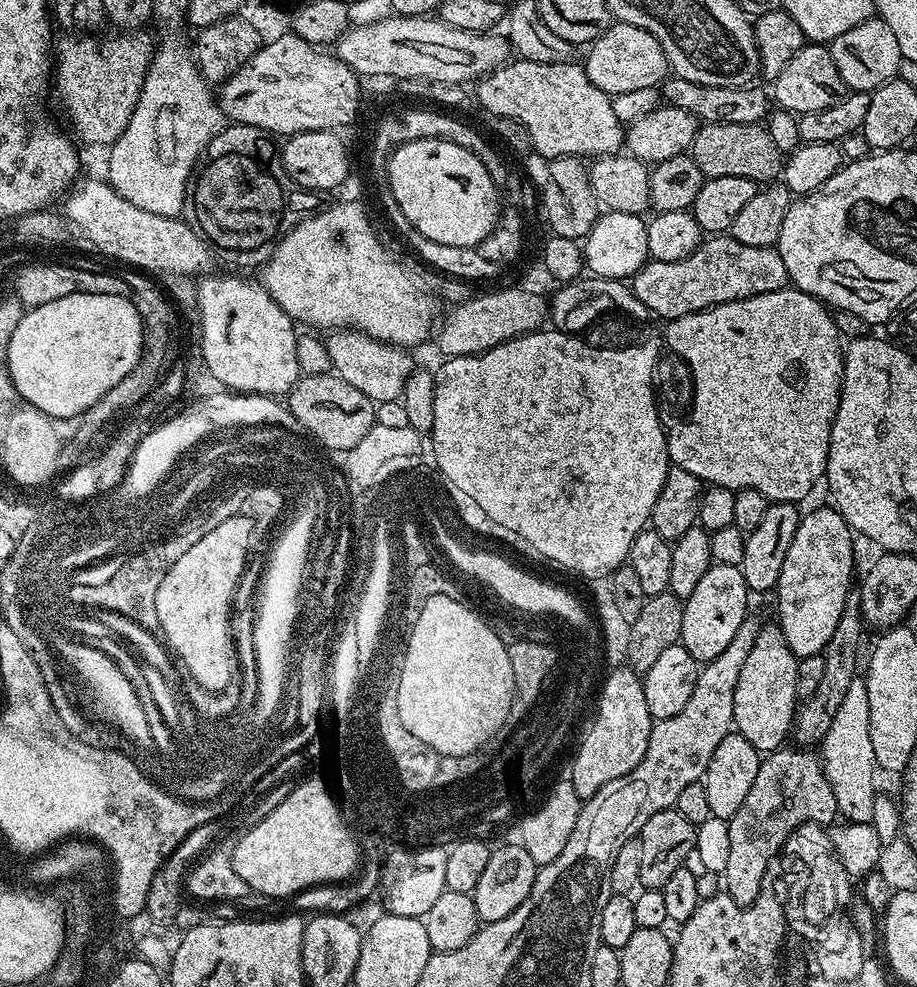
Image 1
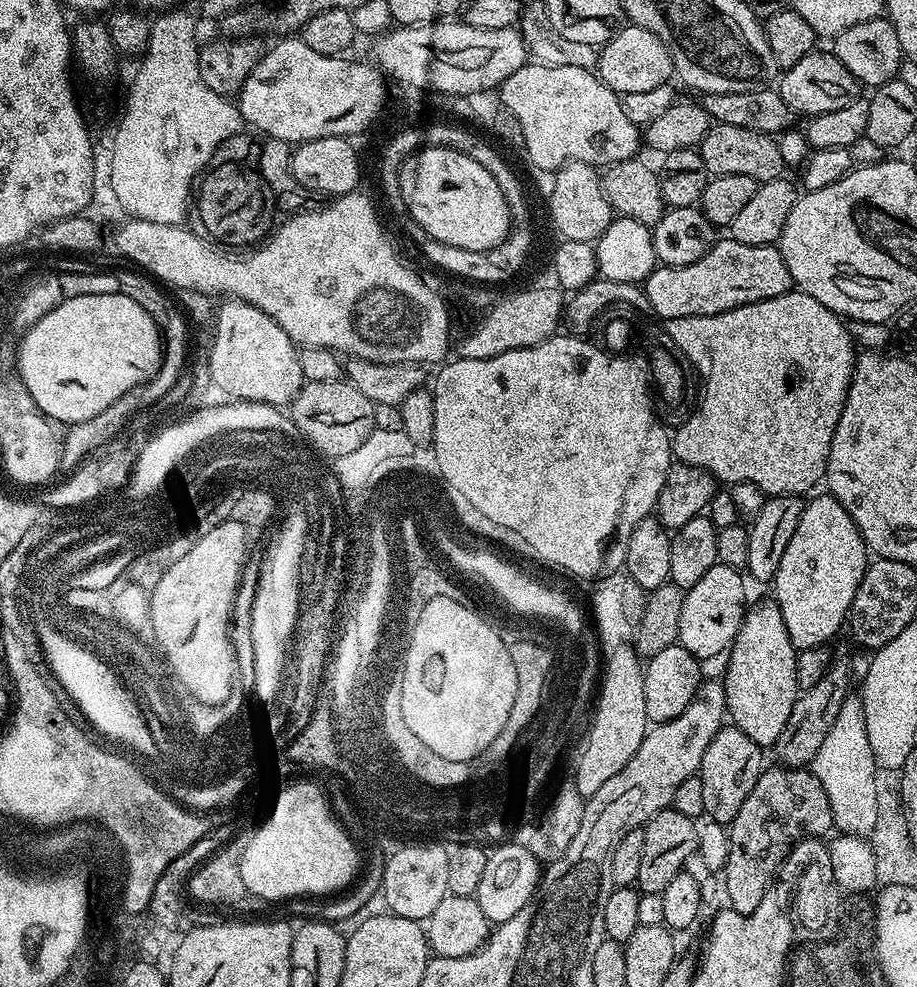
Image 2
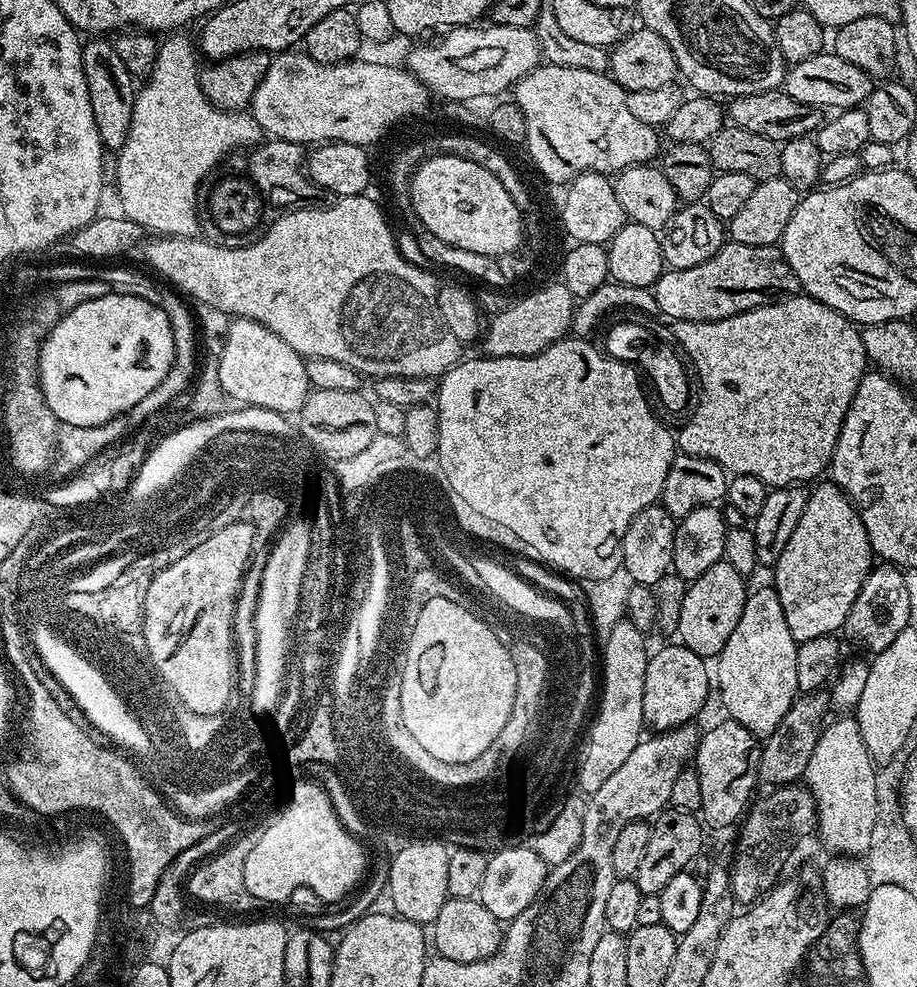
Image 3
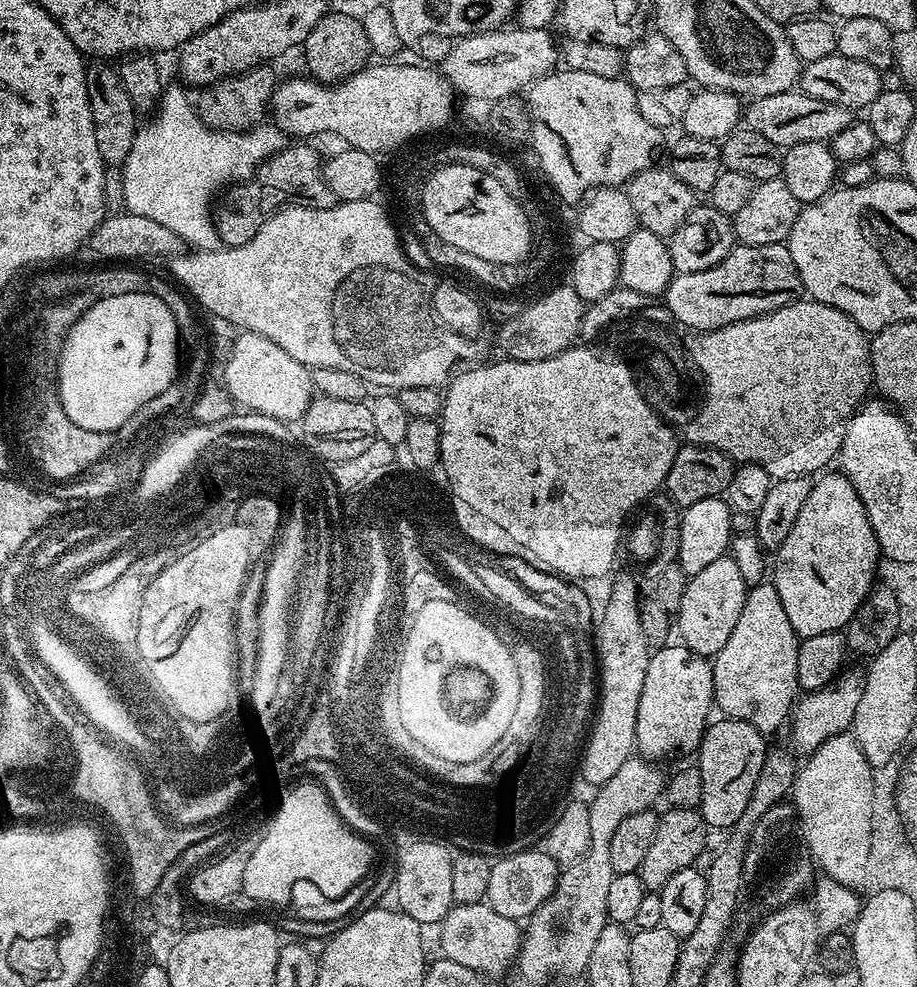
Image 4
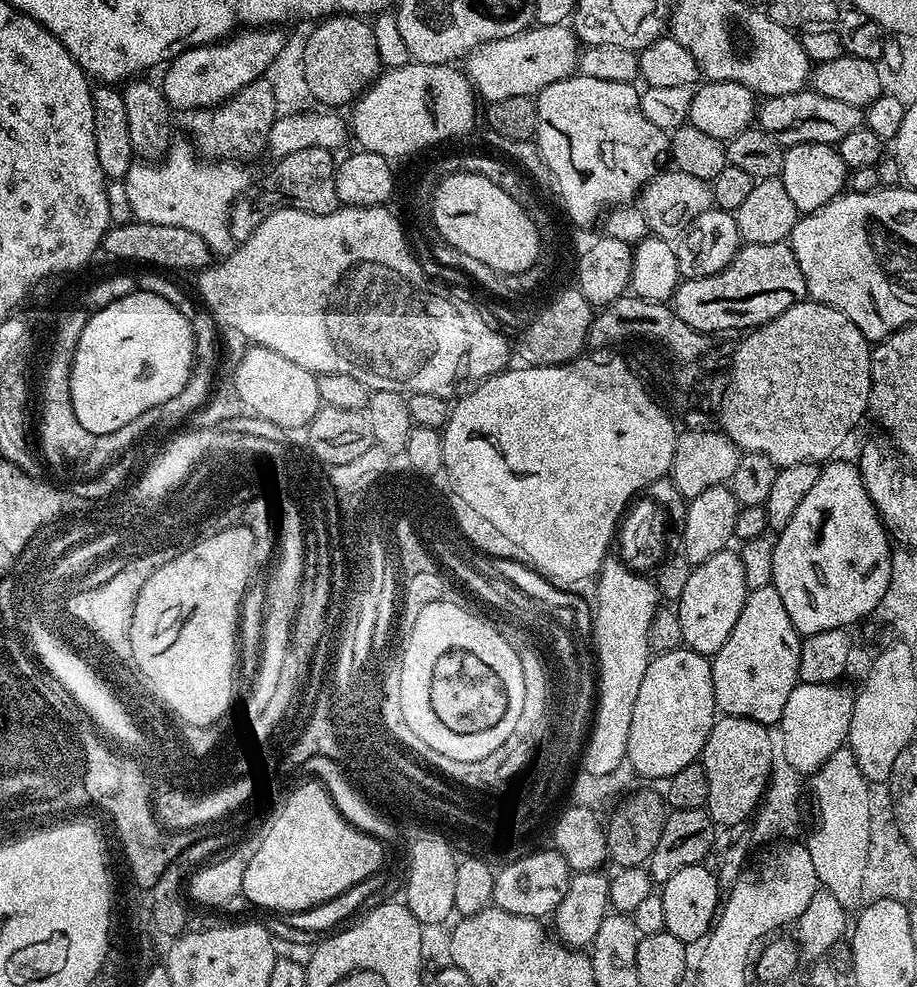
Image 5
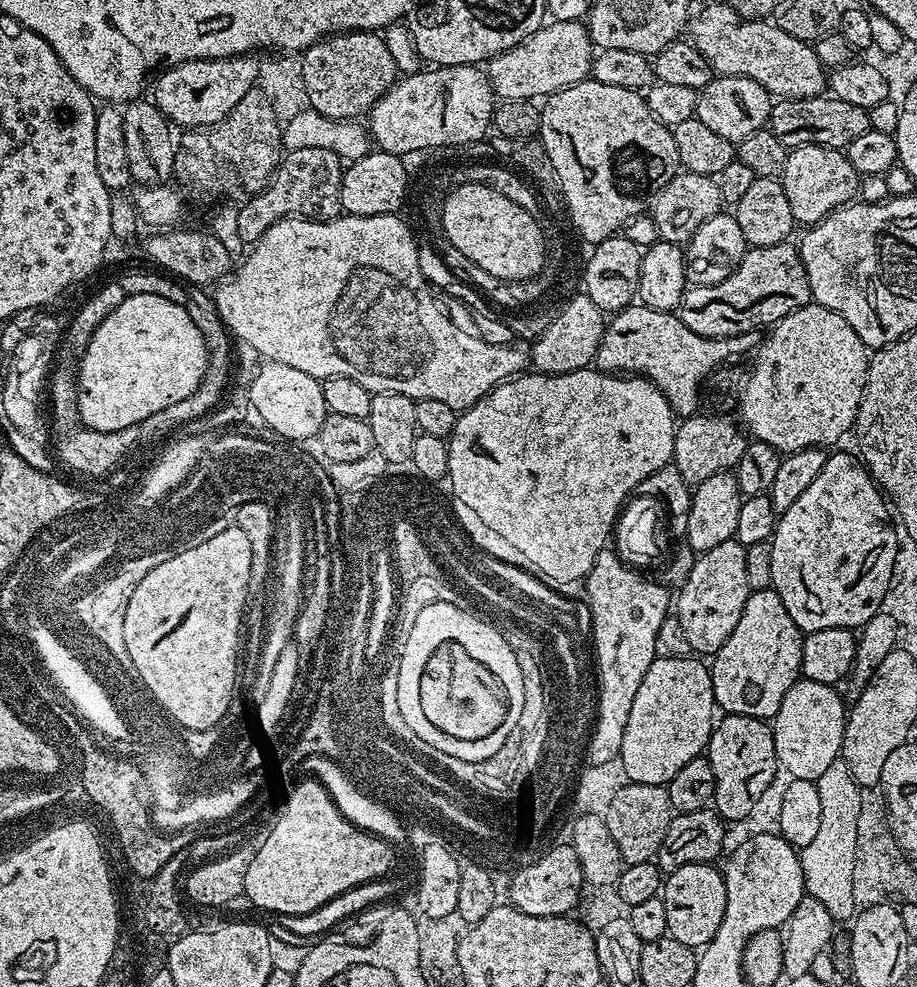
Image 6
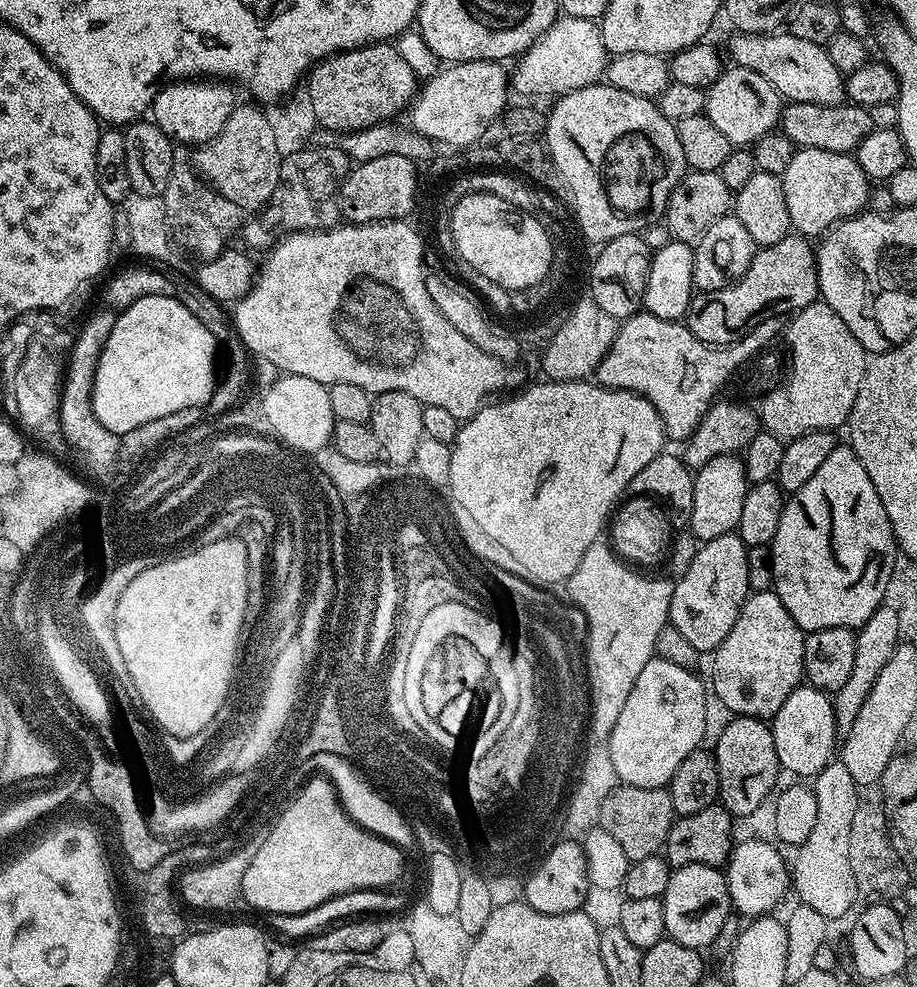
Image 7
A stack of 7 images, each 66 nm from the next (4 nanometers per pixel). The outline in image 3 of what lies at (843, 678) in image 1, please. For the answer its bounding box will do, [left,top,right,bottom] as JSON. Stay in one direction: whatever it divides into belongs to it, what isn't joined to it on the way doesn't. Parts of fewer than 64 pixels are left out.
[758,690,831,788]

